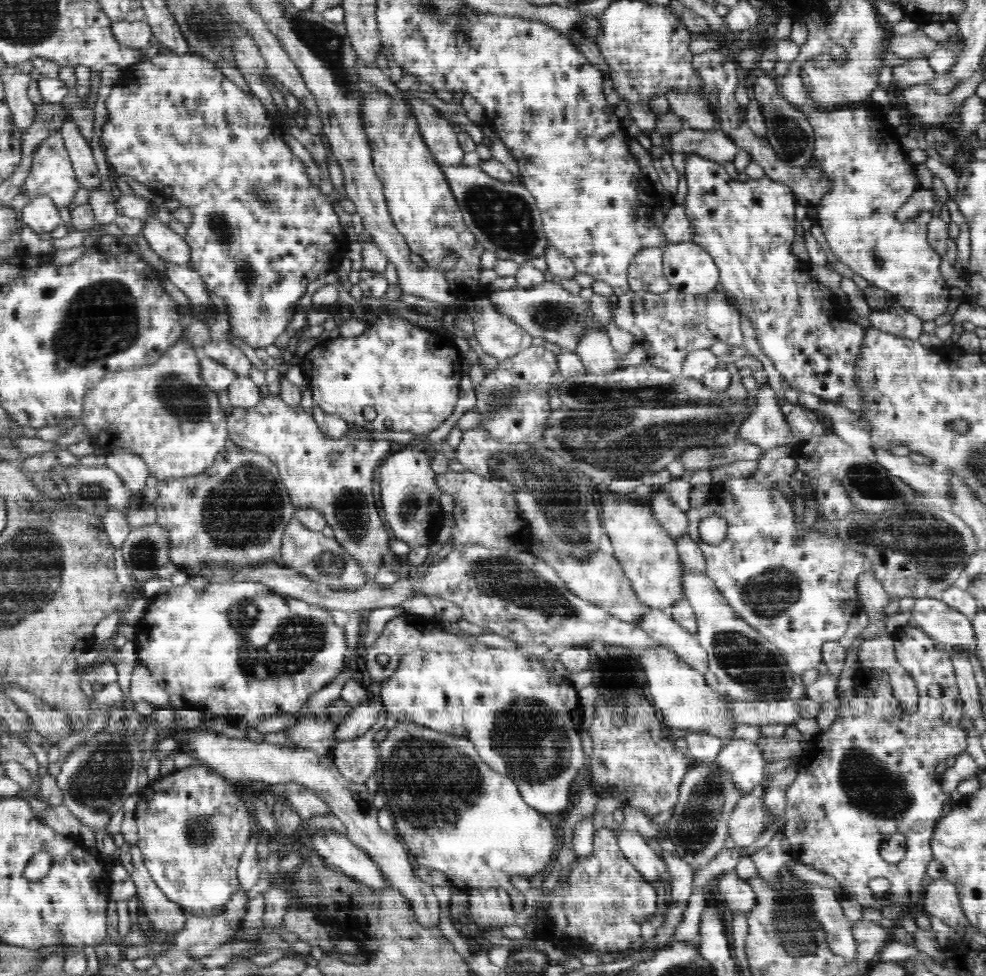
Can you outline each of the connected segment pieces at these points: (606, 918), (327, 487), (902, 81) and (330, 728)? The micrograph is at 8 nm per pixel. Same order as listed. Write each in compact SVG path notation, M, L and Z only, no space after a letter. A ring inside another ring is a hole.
M600 827L595 830L594 849L587 857L577 857L576 866L568 876L566 886L556 886L548 894L542 894L542 888L533 888L529 877L511 876L510 885L524 896L524 910L515 912L511 908L508 893L502 888L486 890L476 889L469 893L469 914L480 928L493 928L497 926L519 926L528 924L529 918L534 919L542 928L544 934L555 937L556 944L562 948L566 956L571 956L574 950L585 953L590 947L604 952L623 952L630 948L636 940L640 940L642 924L648 922L656 914L656 890L644 877L629 863L618 844L618 835L615 829Z
M265 391L253 408L229 408L228 411L229 439L238 447L268 456L277 465L291 503L298 510L313 508L323 514L327 525L335 531L335 539L361 564L369 583L374 584L374 576L386 558L390 536L386 524L380 521L372 482L376 466L390 454L390 444L375 439L358 440L352 434L334 440L324 438L312 414L306 414L301 406L296 410L288 408L281 396ZM334 453L340 455L338 462L329 461Z
M908 58L903 65L892 67L891 71L893 81L901 90L913 84L930 82L938 74L930 58Z
M306 713L306 716L296 722L294 726L286 729L286 736L292 741L295 749L307 749L318 755L330 755L336 743L334 743L334 731L338 727L331 716L326 720L316 715Z

